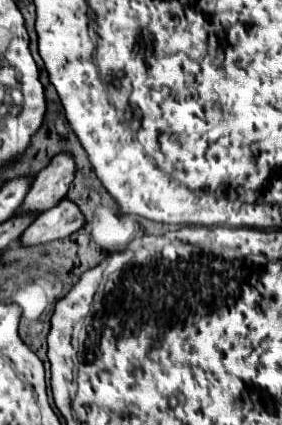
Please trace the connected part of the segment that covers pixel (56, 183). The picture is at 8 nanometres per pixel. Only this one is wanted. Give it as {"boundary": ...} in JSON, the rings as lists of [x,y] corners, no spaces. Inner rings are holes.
{"boundary":[[[57,153],[51,163],[37,173],[29,195],[25,197],[25,203],[19,213],[23,211],[47,211],[49,207],[55,207],[69,191],[73,179],[75,179],[75,159],[69,153]]]}

